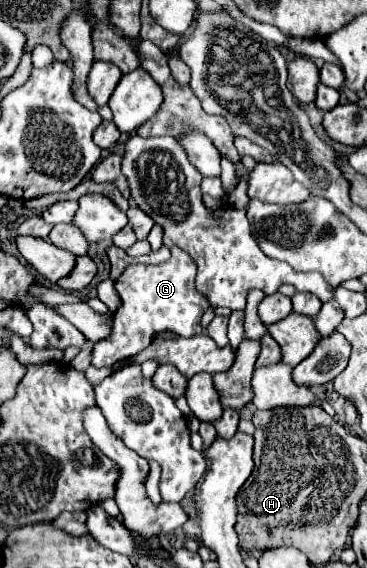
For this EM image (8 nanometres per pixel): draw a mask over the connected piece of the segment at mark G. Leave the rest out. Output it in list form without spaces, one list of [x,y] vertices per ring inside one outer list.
[[[171,248],[171,258],[163,264],[145,266],[131,264],[115,282],[121,296],[121,306],[113,314],[113,330],[107,338],[93,344],[91,364],[95,368],[113,366],[145,350],[155,334],[175,332],[179,336],[201,334],[201,316],[209,308],[203,296],[195,290],[195,262],[179,248]]]

